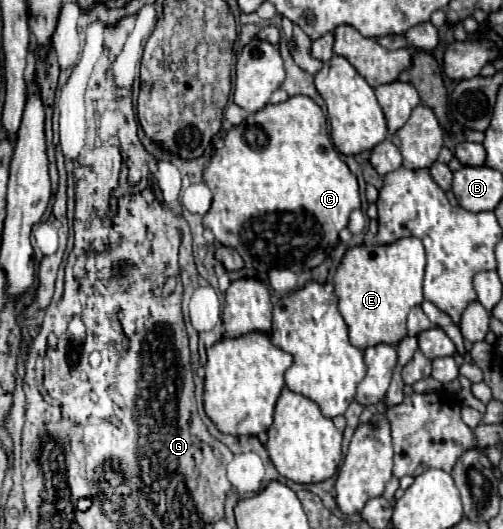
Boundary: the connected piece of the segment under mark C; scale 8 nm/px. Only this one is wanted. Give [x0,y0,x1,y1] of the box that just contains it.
[203,97,361,273]

